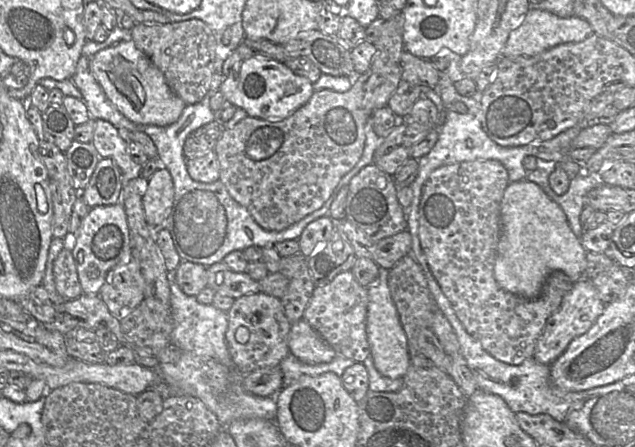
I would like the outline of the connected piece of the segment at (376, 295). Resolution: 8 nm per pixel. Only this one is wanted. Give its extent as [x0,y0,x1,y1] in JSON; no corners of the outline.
[366,269,411,379]

